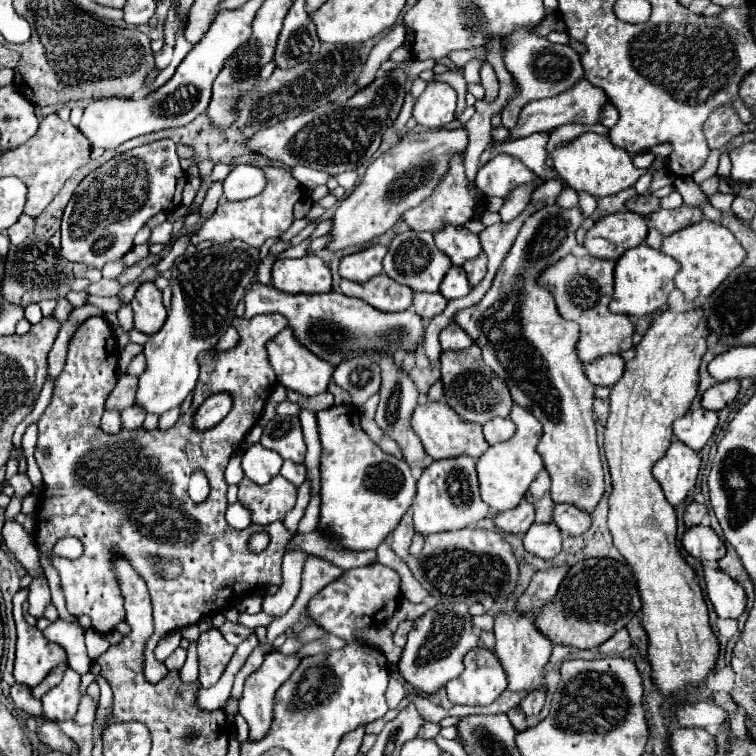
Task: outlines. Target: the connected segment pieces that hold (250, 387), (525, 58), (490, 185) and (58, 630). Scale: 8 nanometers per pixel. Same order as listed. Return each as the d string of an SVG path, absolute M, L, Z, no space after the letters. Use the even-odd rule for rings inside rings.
M258 314L250 322L236 318L234 328L240 334L240 342L236 348L222 352L216 348L210 348L210 352L202 352L198 356L200 364L200 378L198 386L194 392L194 402L190 410L176 422L174 428L160 432L158 428L154 432L146 430L124 430L118 434L104 434L100 430L100 418L104 412L104 402L108 394L112 392L116 384L116 364L118 364L118 352L116 352L116 340L114 340L114 330L112 326L102 318L102 316L92 316L80 322L70 338L70 348L68 348L68 362L62 370L62 374L56 378L54 384L54 394L40 416L38 422L38 444L36 444L36 462L44 478L44 492L42 492L42 506L38 510L38 530L36 530L36 542L38 548L50 552L54 544L66 536L74 536L84 544L84 552L80 558L62 558L54 556L52 564L60 574L62 580L62 590L66 596L66 606L72 616L90 616L92 626L96 632L108 634L114 630L118 622L124 620L124 600L118 588L118 578L114 576L114 558L112 554L122 554L126 560L130 560L132 568L146 580L150 598L152 598L152 608L154 608L154 634L148 640L146 646L146 666L144 674L148 682L158 682L167 675L168 670L164 662L154 658L154 648L158 640L178 628L196 624L202 616L212 616L220 612L222 608L230 606L232 596L238 594L244 596L248 590L258 590L264 584L282 584L282 556L286 550L286 544L290 542L292 534L282 522L272 522L270 530L264 526L254 526L250 524L244 530L234 530L228 526L224 520L226 512L226 482L224 482L224 470L226 464L232 456L232 450L240 446L244 440L246 432L258 422L262 408L276 384L276 374L268 362L264 344L270 336L276 336L282 328L286 328L286 318L280 314ZM222 388L234 396L234 404L230 414L214 428L206 432L198 432L192 424L194 414L198 406L212 396L216 390ZM204 470L206 478L210 482L210 496L206 498L204 504L194 504L188 496L188 478L192 472ZM254 532L268 532L270 542L268 548L262 552L252 552L250 550L250 536ZM160 554L160 556L170 556L170 558L180 558L184 562L184 572L176 580L160 580L154 576L150 564L146 562L148 556Z
M518 28L514 34L510 34L510 46L504 50L504 64L508 72L516 78L520 86L520 94L504 108L502 112L502 124L510 130L514 124L518 124L520 110L526 102L538 100L538 98L548 98L548 96L558 96L578 84L580 78L584 78L582 72L582 62L580 56L564 44L552 44L542 36L534 36L528 32L528 28Z
M496 154L476 174L476 186L486 196L500 196L500 198L506 198L506 194L514 186L532 180L534 174L518 158L512 158L510 154Z
M58 618L44 630L44 636L48 640L60 644L66 650L70 668L74 668L80 674L90 672L92 664L90 664L90 658L88 658L86 646L84 646L84 630L78 622L66 622L66 620Z

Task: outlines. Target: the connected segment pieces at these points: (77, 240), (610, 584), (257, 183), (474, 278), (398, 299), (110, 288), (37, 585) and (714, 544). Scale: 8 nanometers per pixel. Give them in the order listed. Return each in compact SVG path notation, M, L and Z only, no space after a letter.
M172 140L150 142L114 156L74 190L62 218L62 256L96 268L102 268L108 260L122 258L130 252L136 232L152 214L174 210L180 204L184 184L186 174L180 168Z
M588 558L576 562L562 580L554 602L546 604L536 616L538 630L552 642L574 648L596 648L624 628L640 610L636 580L626 562L612 558Z
M234 166L228 178L224 180L224 198L226 200L244 200L256 196L264 188L264 172L256 166Z
M482 254L480 258L476 258L476 260L472 260L472 262L466 262L462 268L466 270L470 284L472 284L472 286L478 286L478 284L482 282L482 278L486 276L486 256Z
M378 274L362 284L350 282L350 280L340 280L340 290L346 296L360 298L360 300L368 302L370 306L384 310L384 312L408 310L412 306L412 296L414 296L414 292L408 286L394 282L386 274Z
M102 278L100 282L90 284L86 288L86 292L94 294L94 296L116 296L120 290L122 290L120 282L118 280L108 280L108 278Z
M40 572L38 576L32 576L32 584L30 584L30 596L28 596L28 602L30 602L30 614L40 618L40 616L44 614L46 604L50 602L48 582L46 582L46 576L44 576L42 572Z
M710 526L688 528L682 536L682 546L698 560L720 560L726 554L724 542Z

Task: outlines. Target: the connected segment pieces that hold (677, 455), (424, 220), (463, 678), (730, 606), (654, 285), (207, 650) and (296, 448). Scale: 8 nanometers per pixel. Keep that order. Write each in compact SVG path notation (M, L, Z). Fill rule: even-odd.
M674 440L664 458L654 464L652 472L658 478L666 500L676 508L688 498L690 490L696 486L700 456L686 444Z
M454 156L454 160L450 160L450 168L446 172L446 176L442 176L442 180L438 182L438 188L434 188L434 192L418 206L406 210L402 214L402 220L412 228L412 230L428 230L428 232L438 232L442 228L446 228L446 224L450 226L464 226L468 220L472 220L476 216L480 208L480 202L476 200L476 194L470 190L470 182L466 178L466 166L464 166L464 156Z
M476 648L464 658L464 672L446 684L452 704L486 706L506 690L506 674L500 660L486 648Z
M704 568L706 594L720 618L740 618L746 608L744 588L726 572Z
M646 244L638 248L630 248L616 262L614 270L614 300L610 302L610 310L626 316L648 316L656 314L664 308L668 294L674 288L674 274L678 272L678 264L660 250L652 250Z
M212 628L206 634L200 634L200 640L198 640L200 678L198 680L204 688L210 688L220 680L234 652L236 652L236 646L228 644L216 628Z
M276 416L264 426L262 446L278 452L284 460L292 460L296 464L304 462L306 444L302 438L302 426L298 416Z

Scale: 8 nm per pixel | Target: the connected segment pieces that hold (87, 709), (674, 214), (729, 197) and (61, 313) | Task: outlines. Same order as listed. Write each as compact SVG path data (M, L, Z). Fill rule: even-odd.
M86 695L78 707L78 714L76 714L74 722L78 722L78 724L92 724L94 722L94 712L96 712L96 702Z
M682 206L678 210L656 210L654 216L650 216L654 228L662 234L662 236L670 236L690 224L694 224L703 218L703 212L698 208L690 208L690 206Z
M718 192L713 196L709 197L710 203L716 209L722 212L728 212L731 209L732 202L734 200L734 195L729 193Z
M62 298L62 300L58 300L58 304L56 304L56 308L54 308L54 312L52 312L52 316L60 322L60 324L64 324L66 320L68 320L68 316L70 316L70 312L74 310L74 306L66 300L66 298Z

